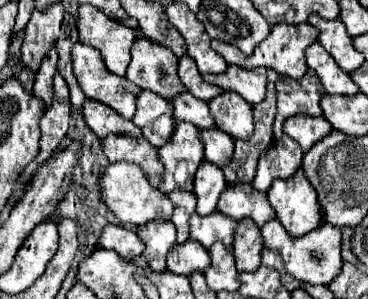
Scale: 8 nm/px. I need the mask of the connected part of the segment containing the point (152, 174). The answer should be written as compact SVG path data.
M108 135L102 141L102 151L110 163L128 161L136 163L144 169L150 185L158 189L164 173L164 165L158 159L156 147L152 147L144 137L128 137L128 135Z

